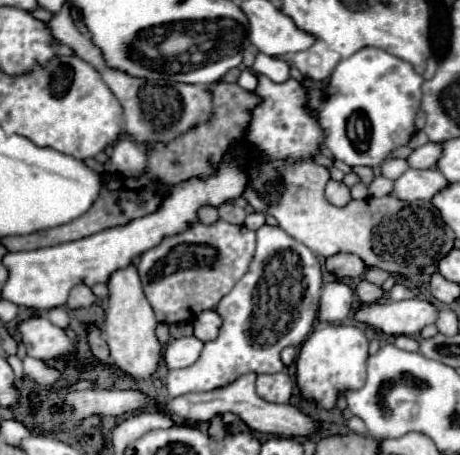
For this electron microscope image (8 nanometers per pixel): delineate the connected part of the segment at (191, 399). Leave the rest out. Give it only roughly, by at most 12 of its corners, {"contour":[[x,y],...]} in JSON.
{"contour":[[255,374],[227,388],[169,398],[179,420],[231,412],[251,430],[309,436],[313,418],[255,392]]}

